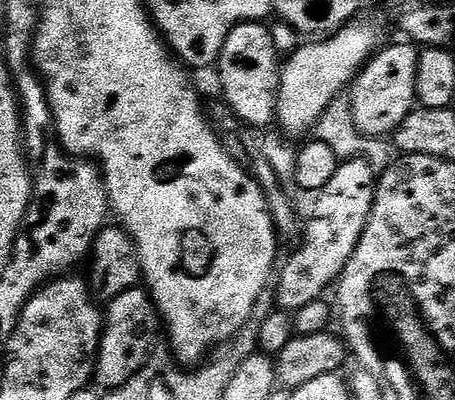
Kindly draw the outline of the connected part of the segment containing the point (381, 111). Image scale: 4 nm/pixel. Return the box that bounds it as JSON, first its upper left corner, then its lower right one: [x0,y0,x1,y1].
[349,43,419,138]

